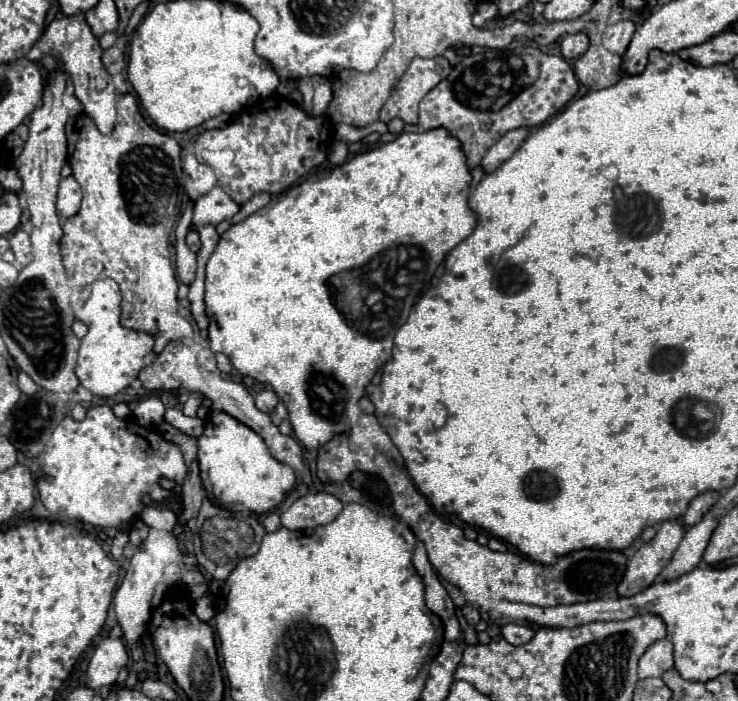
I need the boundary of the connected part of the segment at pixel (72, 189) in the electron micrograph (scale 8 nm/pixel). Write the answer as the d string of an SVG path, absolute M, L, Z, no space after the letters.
M73 176L63 178L59 184L59 194L57 194L57 212L63 218L71 218L79 212L81 206L81 188Z

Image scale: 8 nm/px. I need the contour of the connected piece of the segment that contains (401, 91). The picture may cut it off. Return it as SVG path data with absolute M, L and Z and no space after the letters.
M443 56L437 58L415 58L407 72L401 76L395 86L391 98L381 108L379 120L389 122L393 118L401 118L407 124L417 124L417 106L423 96L435 88L441 80L445 80L451 72L449 62Z

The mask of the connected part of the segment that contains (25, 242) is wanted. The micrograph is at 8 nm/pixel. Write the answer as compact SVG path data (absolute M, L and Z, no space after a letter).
M17 230L13 236L11 236L11 250L17 258L17 262L25 264L25 248L29 248L31 242L29 242L29 236L25 230Z

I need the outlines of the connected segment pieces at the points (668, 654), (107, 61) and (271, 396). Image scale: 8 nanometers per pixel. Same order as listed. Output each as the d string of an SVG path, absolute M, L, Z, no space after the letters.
M663 638L663 640L657 640L641 656L641 662L639 662L639 678L661 676L669 668L673 668L673 644L667 638Z
M111 46L109 50L103 50L103 66L109 74L117 74L125 66L125 56L117 46Z
M263 390L263 392L259 392L257 396L255 396L255 406L261 410L261 412L273 412L275 410L275 406L277 406L277 396L275 396L275 392L271 392L271 390Z

